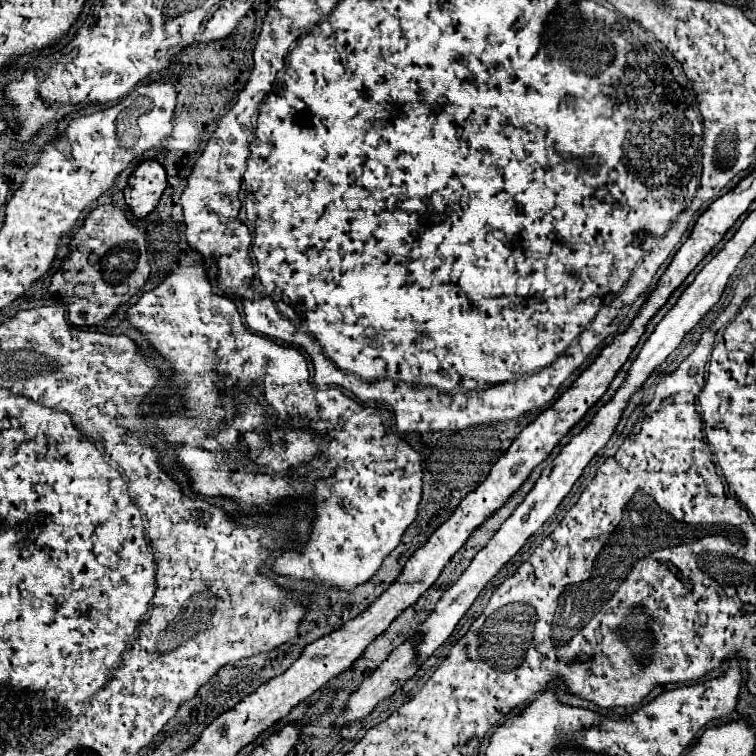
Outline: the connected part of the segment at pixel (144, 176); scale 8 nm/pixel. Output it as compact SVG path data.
M155 160L141 162L141 166L131 174L129 184L125 188L125 202L131 214L135 218L149 216L157 208L165 188L165 168Z

